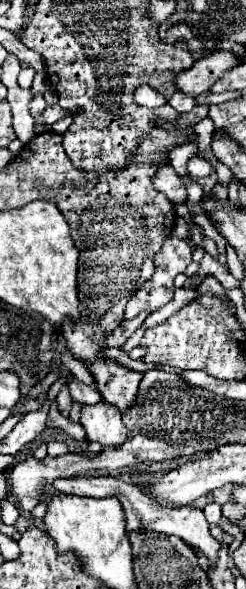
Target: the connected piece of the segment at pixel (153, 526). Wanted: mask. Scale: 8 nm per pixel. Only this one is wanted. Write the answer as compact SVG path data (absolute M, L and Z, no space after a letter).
M84 476L84 478L58 478L52 482L52 488L56 488L62 494L76 494L76 496L90 496L90 498L106 498L106 496L114 496L120 500L124 514L126 514L127 532L132 530L154 530L154 532L162 532L162 534L174 534L178 538L182 538L186 544L192 544L196 548L200 548L202 554L206 554L210 558L210 562L216 562L218 556L218 540L212 538L210 530L208 530L208 522L204 518L202 510L196 508L166 508L160 506L156 500L152 500L150 496L142 494L142 490L134 484L122 482L120 478L110 478L110 476L102 476L102 478L94 478L94 476Z

